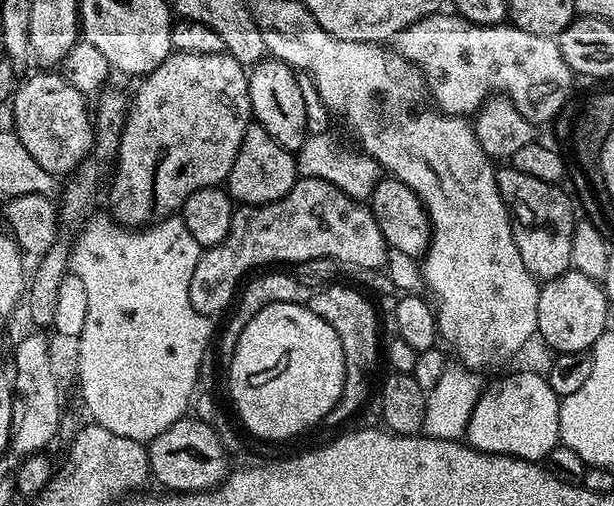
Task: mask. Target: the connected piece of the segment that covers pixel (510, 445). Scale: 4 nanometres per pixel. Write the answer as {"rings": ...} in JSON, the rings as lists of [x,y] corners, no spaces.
{"rings":[[[521,370],[484,387],[471,412],[463,438],[474,450],[502,454],[540,463],[560,443],[559,408],[561,398],[552,391],[544,373]]]}

